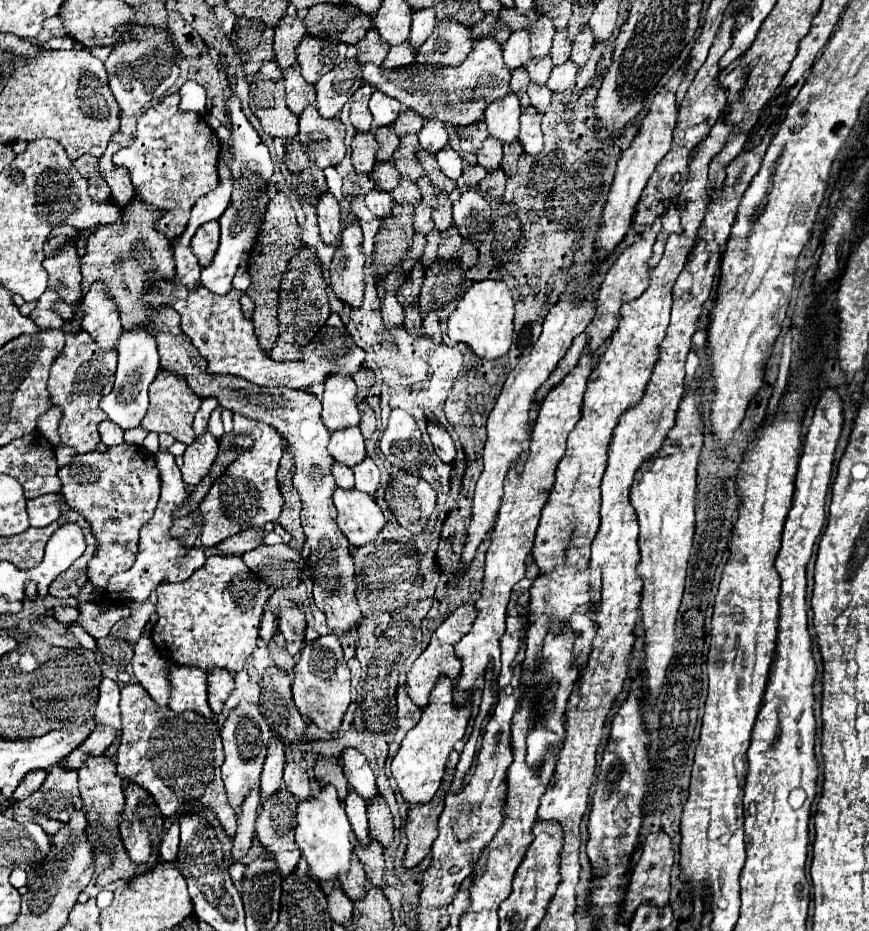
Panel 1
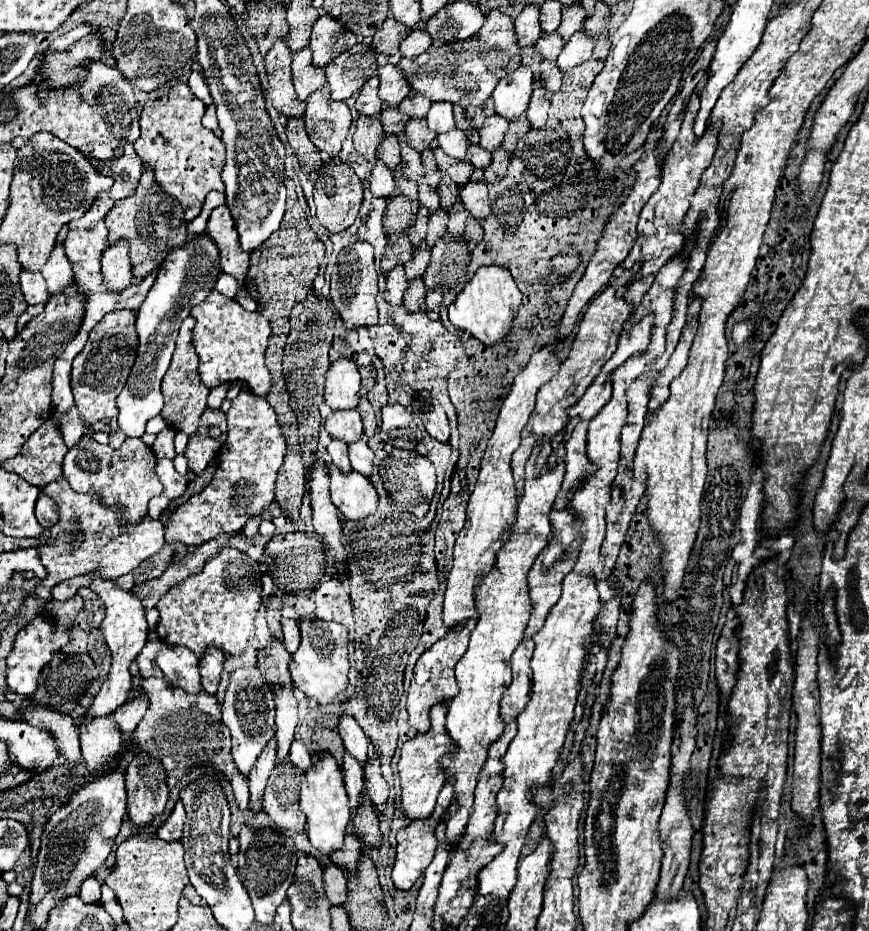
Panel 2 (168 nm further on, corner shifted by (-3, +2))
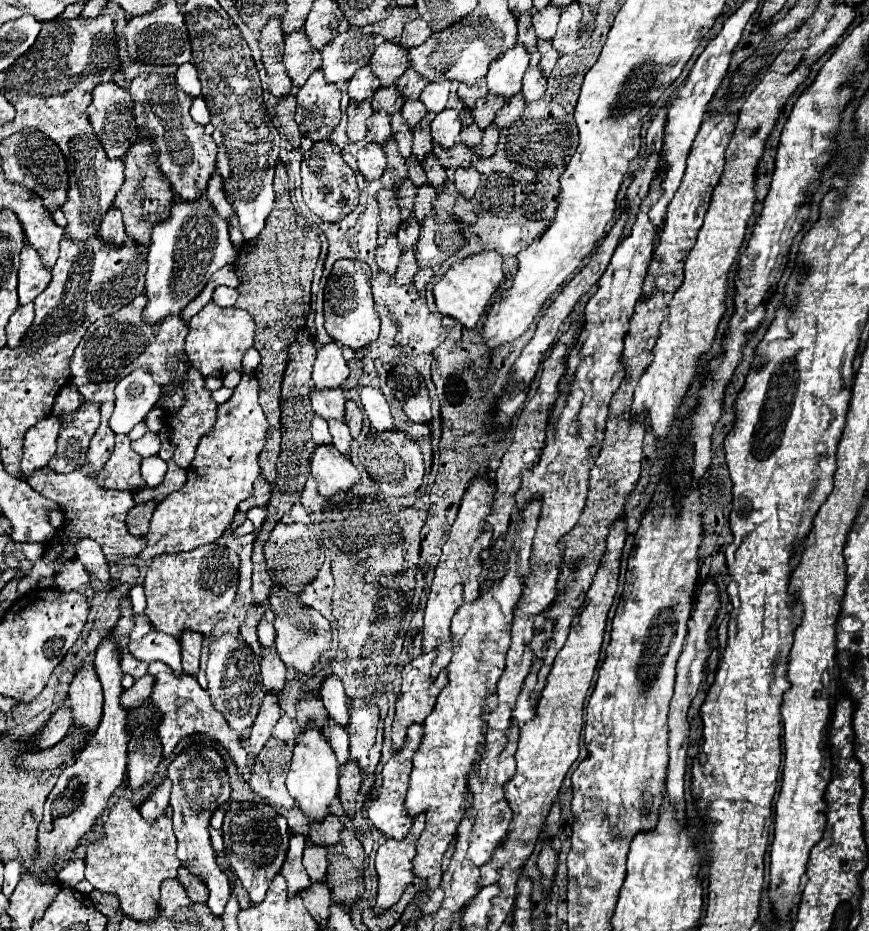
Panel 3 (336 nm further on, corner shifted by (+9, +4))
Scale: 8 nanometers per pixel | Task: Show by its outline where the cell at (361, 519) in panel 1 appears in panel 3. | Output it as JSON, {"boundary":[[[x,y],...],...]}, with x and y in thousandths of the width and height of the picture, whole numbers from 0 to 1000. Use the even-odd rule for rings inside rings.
{"boundary":[[[365,479],[358,492],[358,509],[367,522],[372,535],[381,535],[388,528],[399,528],[413,518],[411,503],[404,494],[383,479]]]}

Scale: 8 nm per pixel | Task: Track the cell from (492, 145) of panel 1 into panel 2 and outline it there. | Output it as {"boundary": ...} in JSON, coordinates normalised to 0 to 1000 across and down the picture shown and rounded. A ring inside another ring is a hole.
{"boundary":[[[572,122],[563,125],[563,127],[558,129],[558,133],[556,133],[556,137],[551,140],[551,144],[554,144],[554,153],[551,153],[551,155],[554,155],[558,161],[567,163],[570,159],[577,157],[577,150],[579,150],[579,144],[581,144],[583,135],[586,135],[586,131],[579,129],[579,125],[572,125]]]}

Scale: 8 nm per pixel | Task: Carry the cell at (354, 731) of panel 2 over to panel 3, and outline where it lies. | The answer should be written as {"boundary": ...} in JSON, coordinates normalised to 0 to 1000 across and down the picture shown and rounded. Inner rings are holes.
{"boundary":[[[376,726],[369,739],[369,752],[374,756],[374,763],[379,765],[379,771],[388,776],[390,780],[402,778],[402,763],[399,763],[399,750],[395,743],[395,735],[388,726]]]}

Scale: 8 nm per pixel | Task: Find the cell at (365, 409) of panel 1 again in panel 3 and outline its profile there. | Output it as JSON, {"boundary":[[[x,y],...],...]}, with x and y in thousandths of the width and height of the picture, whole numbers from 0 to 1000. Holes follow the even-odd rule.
{"boundary":[[[402,430],[402,432],[397,434],[397,455],[402,458],[406,470],[413,468],[413,464],[415,464],[415,453],[418,453],[415,440],[411,438],[411,434],[409,434],[406,430]]]}

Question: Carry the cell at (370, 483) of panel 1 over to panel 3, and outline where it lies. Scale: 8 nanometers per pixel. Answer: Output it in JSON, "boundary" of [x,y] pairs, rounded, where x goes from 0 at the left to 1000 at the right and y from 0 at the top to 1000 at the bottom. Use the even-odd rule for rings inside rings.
{"boundary":[[[379,453],[379,464],[383,468],[383,479],[395,488],[402,490],[404,485],[404,464],[397,453]]]}

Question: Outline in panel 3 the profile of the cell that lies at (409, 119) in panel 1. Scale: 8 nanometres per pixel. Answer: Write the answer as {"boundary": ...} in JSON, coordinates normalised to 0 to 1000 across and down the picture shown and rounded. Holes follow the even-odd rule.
{"boundary":[[[466,75],[464,84],[457,88],[457,95],[459,95],[459,101],[466,105],[466,107],[475,107],[475,105],[482,105],[482,101],[487,99],[487,95],[491,92],[491,86],[489,84],[482,84],[478,79],[478,75]]]}

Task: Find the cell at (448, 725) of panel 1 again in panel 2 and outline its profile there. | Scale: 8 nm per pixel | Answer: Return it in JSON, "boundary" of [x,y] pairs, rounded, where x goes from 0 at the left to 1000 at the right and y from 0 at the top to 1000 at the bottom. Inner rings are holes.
{"boundary":[[[512,756],[498,758],[496,760],[496,782],[489,788],[478,791],[475,795],[464,799],[461,816],[459,816],[457,825],[459,825],[459,834],[461,834],[461,849],[464,849],[461,851],[461,868],[471,881],[487,881],[487,879],[496,876],[496,872],[501,868],[503,853],[507,851],[507,846],[512,842],[512,834],[505,823],[505,814],[512,808],[519,808],[519,801],[521,801],[519,793],[514,793],[512,780],[510,780],[512,767],[514,767]]]}

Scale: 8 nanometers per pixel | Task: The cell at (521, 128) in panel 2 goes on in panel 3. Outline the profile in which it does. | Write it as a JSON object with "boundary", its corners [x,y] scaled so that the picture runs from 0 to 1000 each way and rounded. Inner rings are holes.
{"boundary":[[[595,101],[593,105],[586,105],[586,107],[581,110],[581,114],[572,120],[567,133],[570,133],[574,140],[588,135],[593,129],[600,127],[602,116],[604,116],[604,110],[602,110],[602,103],[600,103],[600,101]]]}

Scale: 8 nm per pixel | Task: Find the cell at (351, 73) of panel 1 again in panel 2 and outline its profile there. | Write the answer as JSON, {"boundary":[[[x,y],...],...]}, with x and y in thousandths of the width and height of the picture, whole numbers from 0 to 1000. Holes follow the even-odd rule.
{"boundary":[[[411,45],[399,56],[390,58],[376,73],[381,107],[402,107],[434,77],[434,58],[425,47]]]}

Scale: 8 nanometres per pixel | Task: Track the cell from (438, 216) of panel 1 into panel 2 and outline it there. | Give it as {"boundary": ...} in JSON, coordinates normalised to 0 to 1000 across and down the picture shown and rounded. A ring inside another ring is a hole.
{"boundary":[[[517,189],[507,191],[507,195],[503,200],[503,206],[507,211],[507,223],[512,223],[512,226],[519,226],[519,221],[524,217],[528,217],[528,200]]]}

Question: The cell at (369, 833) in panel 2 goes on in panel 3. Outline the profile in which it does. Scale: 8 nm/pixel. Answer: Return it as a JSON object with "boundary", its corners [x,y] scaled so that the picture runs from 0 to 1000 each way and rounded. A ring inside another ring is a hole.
{"boundary":[[[402,816],[399,823],[390,829],[390,859],[402,879],[409,876],[409,859],[415,846],[418,834],[413,831],[413,823],[409,823],[409,816]]]}

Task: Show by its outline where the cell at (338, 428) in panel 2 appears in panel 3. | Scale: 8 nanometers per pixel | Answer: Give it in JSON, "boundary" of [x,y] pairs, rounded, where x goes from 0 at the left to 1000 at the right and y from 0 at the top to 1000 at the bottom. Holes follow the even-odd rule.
{"boundary":[[[362,419],[358,421],[360,443],[372,451],[397,451],[395,419]]]}

